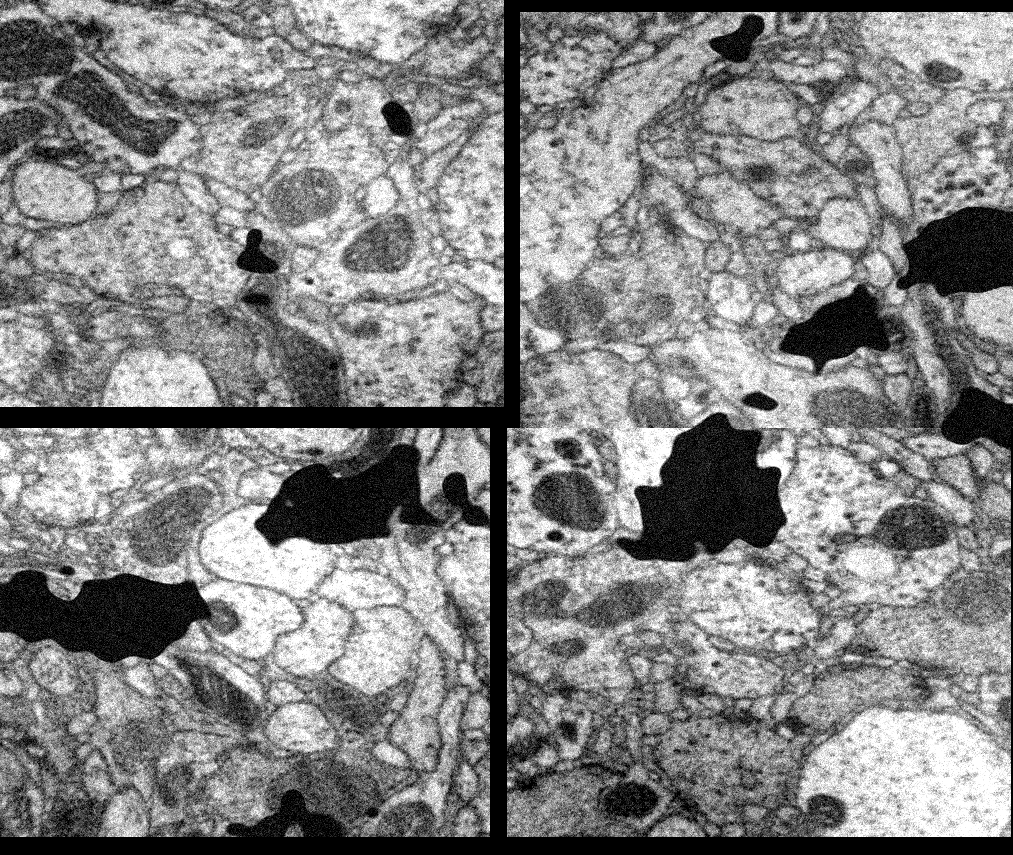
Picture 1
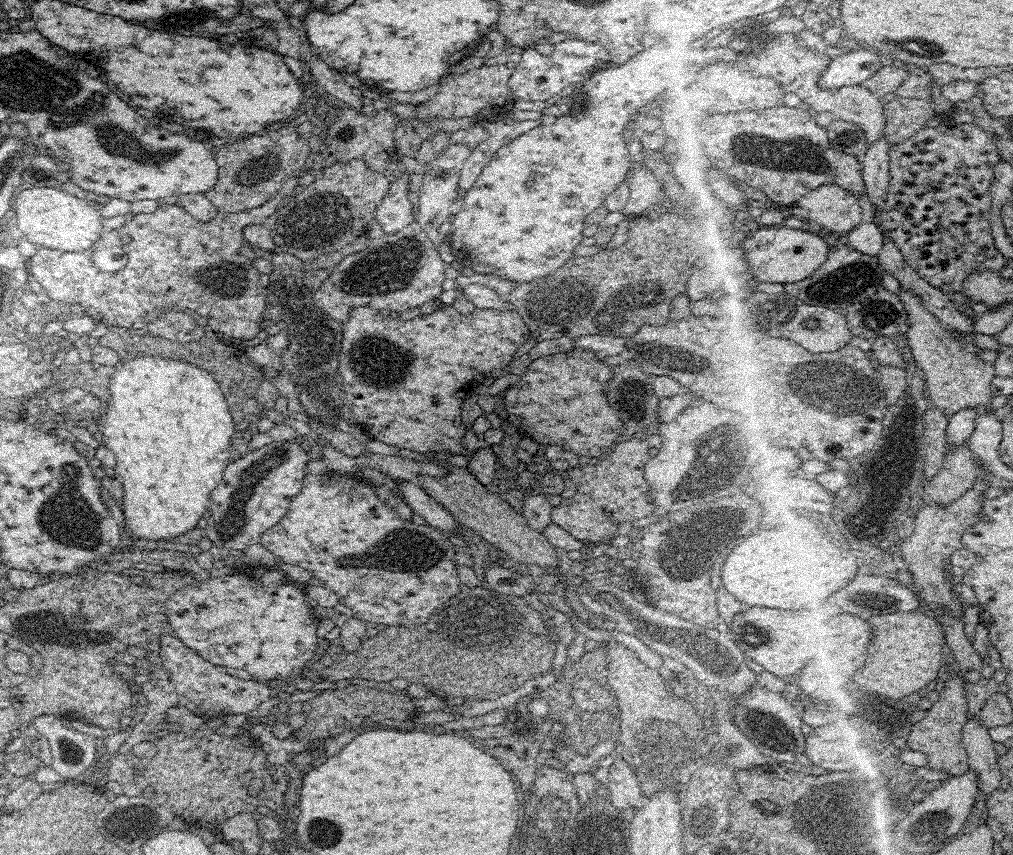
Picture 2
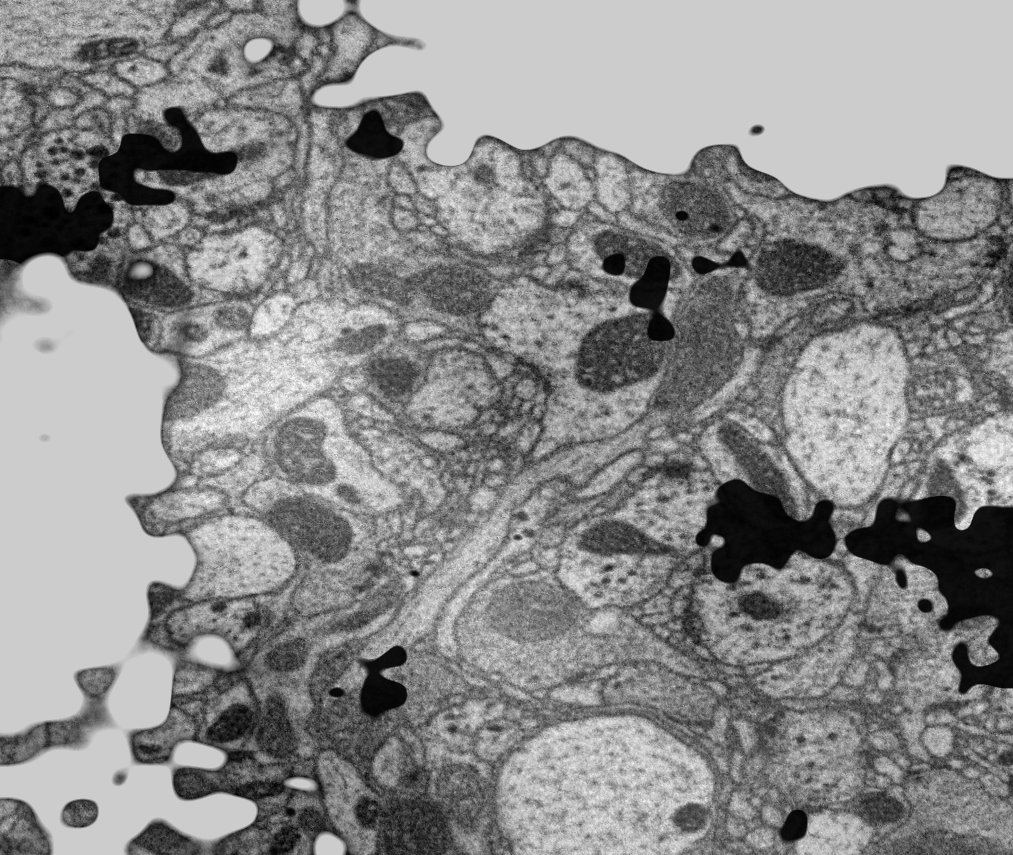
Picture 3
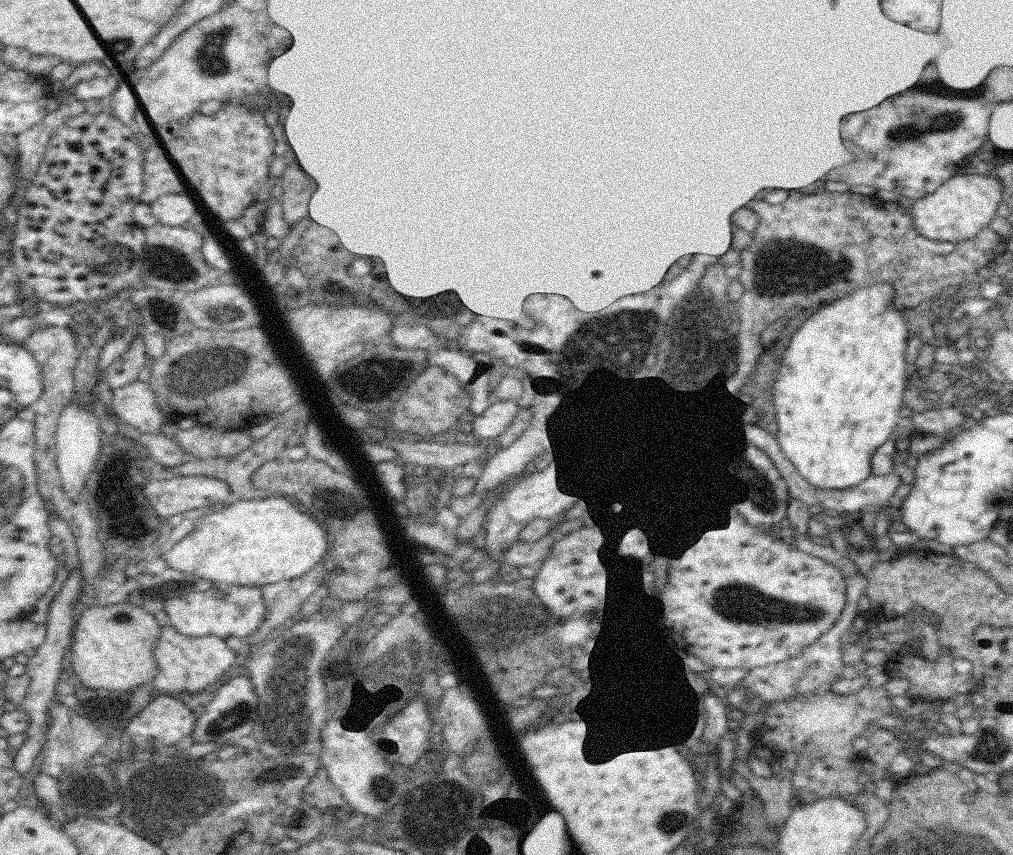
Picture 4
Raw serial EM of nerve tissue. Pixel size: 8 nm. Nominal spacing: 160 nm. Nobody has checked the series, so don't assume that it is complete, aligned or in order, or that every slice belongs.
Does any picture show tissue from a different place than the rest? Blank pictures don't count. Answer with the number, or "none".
none

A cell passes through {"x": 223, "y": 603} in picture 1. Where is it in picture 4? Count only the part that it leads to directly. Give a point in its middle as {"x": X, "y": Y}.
{"x": 232, "y": 613}

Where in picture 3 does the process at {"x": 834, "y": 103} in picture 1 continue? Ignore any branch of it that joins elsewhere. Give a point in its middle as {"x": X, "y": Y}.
{"x": 140, "y": 72}

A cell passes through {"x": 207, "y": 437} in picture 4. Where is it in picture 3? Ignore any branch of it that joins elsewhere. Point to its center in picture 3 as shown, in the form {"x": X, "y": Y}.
{"x": 205, "y": 464}

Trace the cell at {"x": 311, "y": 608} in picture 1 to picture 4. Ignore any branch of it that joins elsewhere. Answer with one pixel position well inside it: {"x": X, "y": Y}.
{"x": 187, "y": 665}

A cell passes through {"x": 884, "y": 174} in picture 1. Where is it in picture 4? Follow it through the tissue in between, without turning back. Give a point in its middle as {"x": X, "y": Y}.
{"x": 242, "y": 51}

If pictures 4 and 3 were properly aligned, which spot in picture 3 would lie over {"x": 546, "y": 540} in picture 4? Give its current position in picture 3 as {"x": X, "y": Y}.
{"x": 568, "y": 527}

